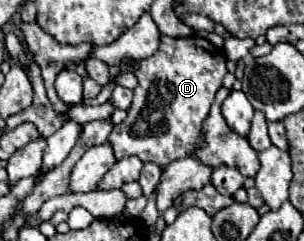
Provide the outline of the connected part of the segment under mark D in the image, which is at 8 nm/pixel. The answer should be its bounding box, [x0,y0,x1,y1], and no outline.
[108,35,226,167]

